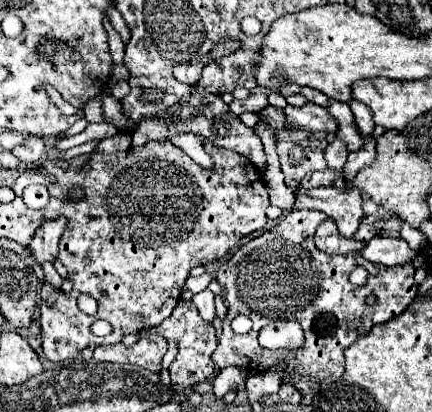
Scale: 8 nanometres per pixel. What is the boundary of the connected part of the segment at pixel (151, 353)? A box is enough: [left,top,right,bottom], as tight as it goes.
[93,335,167,373]

